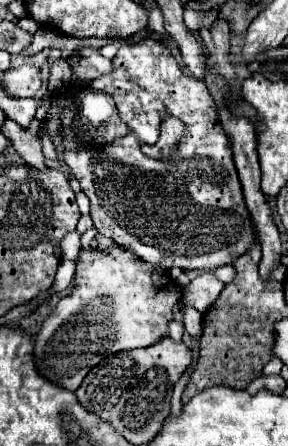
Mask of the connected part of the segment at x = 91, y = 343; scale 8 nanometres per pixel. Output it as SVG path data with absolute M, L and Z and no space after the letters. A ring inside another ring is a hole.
M108 247L106 251L82 249L76 257L76 275L72 291L58 301L54 311L44 319L34 345L34 363L38 373L46 379L62 385L68 391L76 391L88 371L98 365L106 355L114 355L124 349L148 347L168 337L168 323L174 319L174 307L180 301L180 289L166 273L158 273L158 267L144 263L132 251L124 247Z

